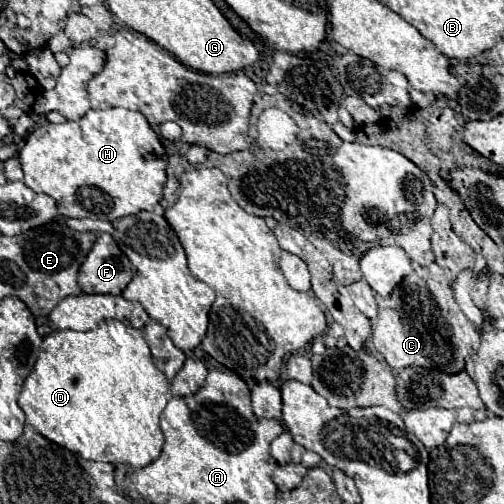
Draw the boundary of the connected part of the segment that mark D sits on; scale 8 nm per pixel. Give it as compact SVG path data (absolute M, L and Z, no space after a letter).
M109 320L89 332L59 330L45 336L39 358L19 394L19 406L27 416L27 424L31 424L43 438L81 454L85 460L143 468L161 454L163 434L159 416L169 398L169 380L153 364L143 334L119 320Z

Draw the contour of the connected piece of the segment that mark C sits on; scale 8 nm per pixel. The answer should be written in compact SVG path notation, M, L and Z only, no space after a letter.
M435 264L425 266L421 272L411 272L401 280L391 296L375 296L375 300L379 304L379 316L373 322L371 340L393 370L421 366L445 374L457 374L463 372L465 360L477 352L481 336L473 322L469 322L461 312L445 274Z

